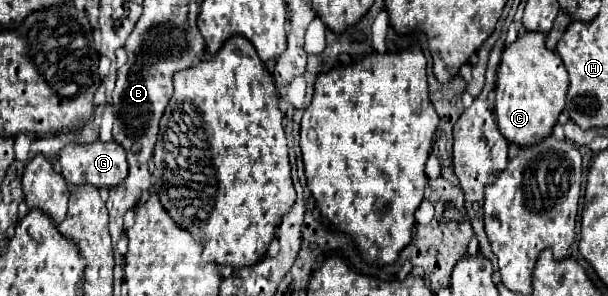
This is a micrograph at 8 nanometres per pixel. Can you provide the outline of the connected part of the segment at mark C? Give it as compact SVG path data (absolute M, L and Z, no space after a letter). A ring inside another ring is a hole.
M527 32L515 44L507 46L497 74L497 104L495 116L503 138L517 146L535 146L545 136L551 136L559 114L565 110L569 76L559 54L547 50L545 36Z

